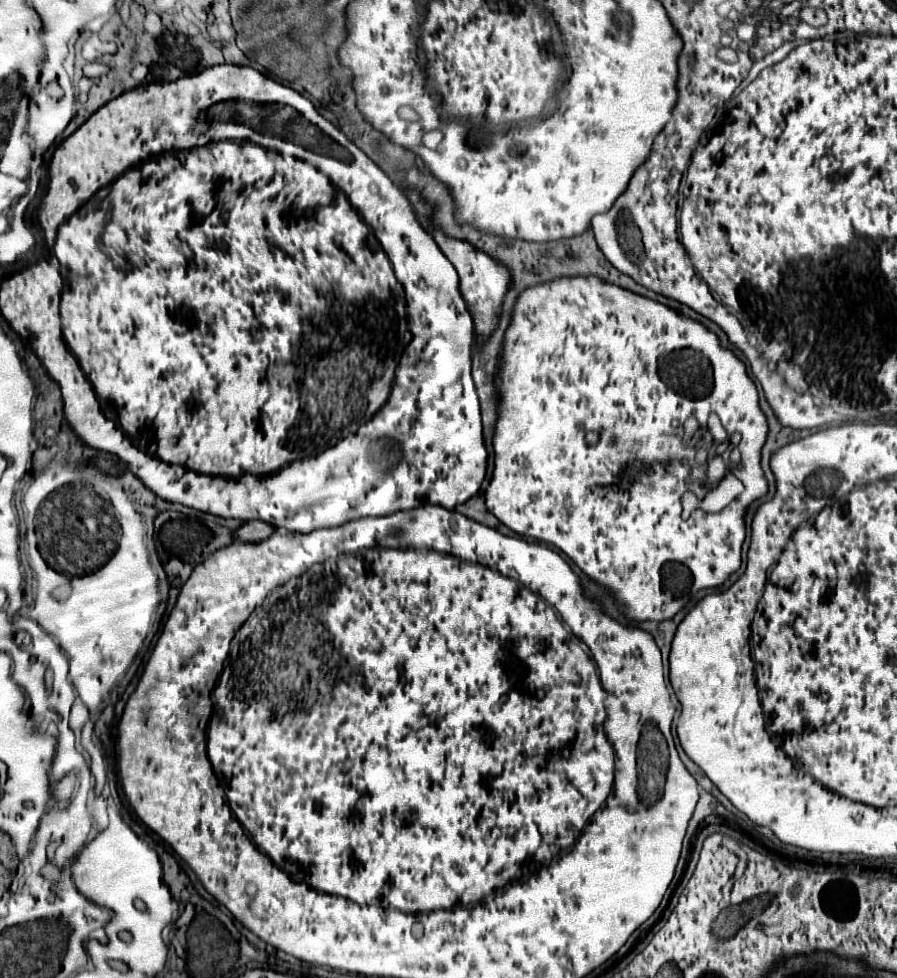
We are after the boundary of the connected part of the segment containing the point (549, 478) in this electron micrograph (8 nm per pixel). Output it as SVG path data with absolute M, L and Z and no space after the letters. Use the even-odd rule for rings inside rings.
M575 277L575 279L555 279L553 283L545 283L545 285L537 285L537 287L529 287L525 289L517 303L515 303L515 313L513 313L513 321L511 327L505 333L505 343L503 343L503 367L501 373L497 377L497 387L499 387L499 421L495 427L495 437L493 437L493 447L495 447L495 469L493 469L493 479L489 483L489 489L485 493L485 503L489 507L489 511L509 529L513 529L515 533L523 535L523 537L533 537L533 539L541 539L553 547L557 547L559 551L563 551L567 557L571 557L575 561L575 565L585 571L591 579L595 579L597 583L601 583L603 587L609 587L613 591L613 595L619 599L619 603L625 607L627 617L635 619L635 621L665 621L671 619L675 613L679 613L689 599L705 587L719 587L727 581L727 577L731 573L735 573L741 567L741 552L743 539L745 539L745 525L743 525L743 513L745 507L763 497L767 493L767 481L763 477L761 471L761 447L765 443L767 437L767 419L763 415L763 411L759 409L759 397L757 397L757 387L754 381L749 379L749 375L745 373L745 365L729 351L723 349L719 345L717 335L713 335L711 331L707 331L701 323L693 321L693 319L683 319L679 317L673 309L655 303L651 299L639 297L635 293L623 291L621 287L613 287L597 277ZM675 351L683 351L681 361L673 361L667 363L667 357L673 355ZM715 413L723 427L725 427L728 435L735 432L741 433L741 443L739 443L739 451L741 451L741 467L737 467L737 477L743 481L745 491L731 501L723 511L713 513L713 515L705 515L705 525L703 519L691 521L681 517L681 495L687 491L687 477L693 477L689 465L682 463L681 459L693 459L693 451L683 449L683 423L689 417L697 417L699 421L705 421L705 415ZM637 427L649 427L649 431L645 431L645 443L649 443L649 447L653 447L653 451L649 451L649 455L653 455L653 469L641 469L635 475L627 473L625 483L621 488L619 486L619 473L605 473L603 477L603 447L617 445L619 437L613 437L615 431L639 431ZM589 429L599 429L601 431L601 439L599 445L595 447L587 447L585 445L585 433Z

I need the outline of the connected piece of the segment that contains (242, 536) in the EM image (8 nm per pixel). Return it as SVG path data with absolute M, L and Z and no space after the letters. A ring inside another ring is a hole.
M247 521L239 531L237 539L239 541L249 541L249 543L259 543L275 533L275 527L265 523L265 521Z

